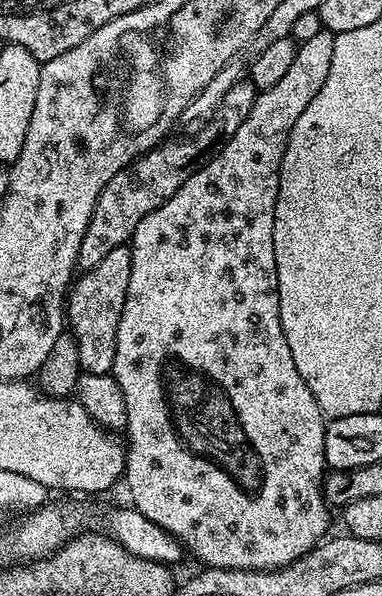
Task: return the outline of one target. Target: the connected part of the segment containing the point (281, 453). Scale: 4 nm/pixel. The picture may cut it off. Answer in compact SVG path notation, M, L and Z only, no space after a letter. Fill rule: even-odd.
M323 28L319 36L311 36L311 40L300 43L295 52L295 64L291 64L291 69L274 87L258 93L247 120L243 120L243 124L239 124L239 128L235 128L235 132L224 139L223 145L208 161L198 165L190 173L179 192L171 196L171 200L167 200L162 206L155 208L155 212L139 220L131 239L131 280L127 284L127 300L123 304L119 320L115 364L111 371L119 388L123 388L123 401L127 404L127 424L124 433L129 434L129 438L127 437L125 447L123 482L124 485L129 485L129 494L133 497L132 509L147 516L151 524L159 524L159 528L171 532L171 536L180 540L182 547L188 553L190 550L205 568L280 570L282 566L290 566L292 562L302 558L330 533L331 508L325 503L323 489L323 479L327 473L323 448L327 419L322 414L315 396L311 396L311 388L307 388L303 376L299 376L299 368L295 368L295 359L291 356L287 336L283 336L283 324L279 320L279 288L273 237L275 200L279 196L279 168L283 164L291 128L295 128L295 120L303 116L307 104L311 104L319 88L323 88L327 72L331 72L331 56L335 56L333 39L334 35Z

